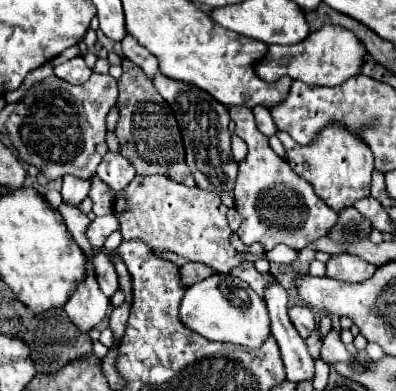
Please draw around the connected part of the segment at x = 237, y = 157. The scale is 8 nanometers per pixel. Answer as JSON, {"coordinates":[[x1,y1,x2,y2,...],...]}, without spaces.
{"coordinates":[[233,133,231,136,232,142,232,159,236,161,236,163,240,163,244,157,246,157,246,143,242,141,242,139,238,139,236,134]]}

